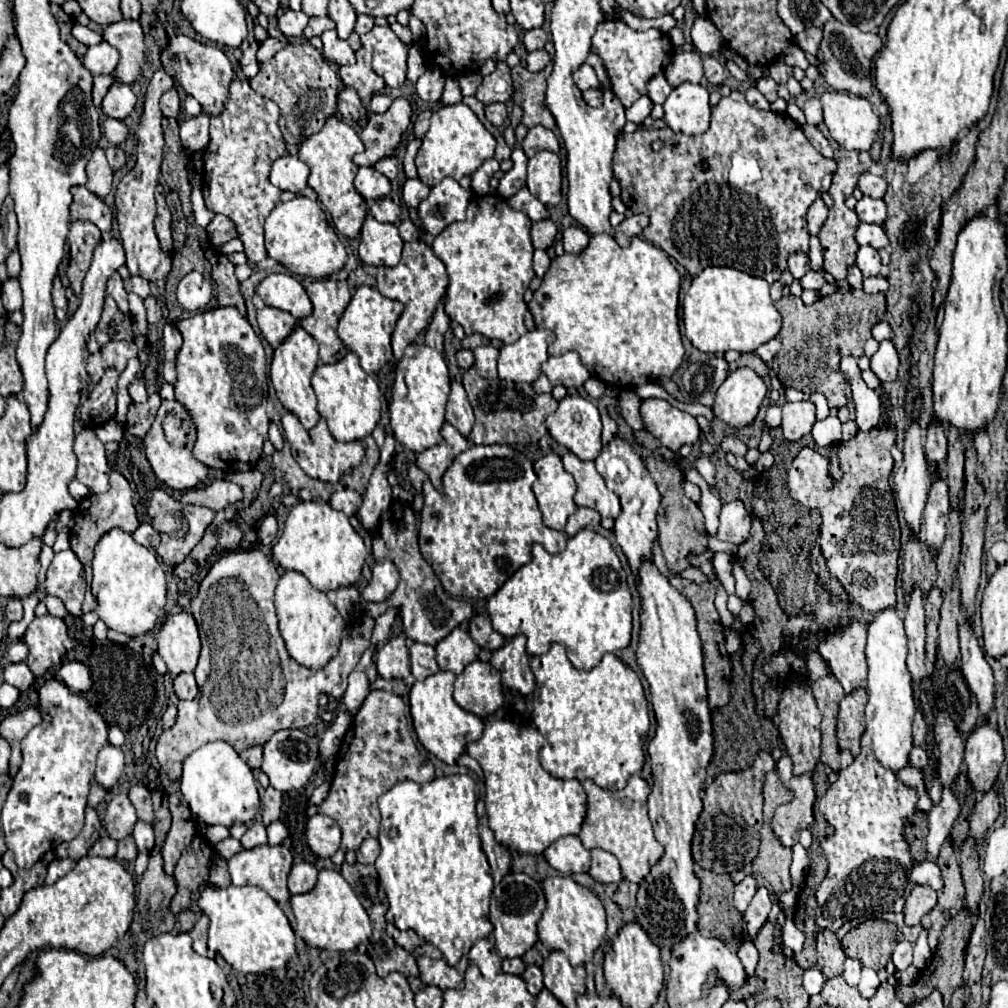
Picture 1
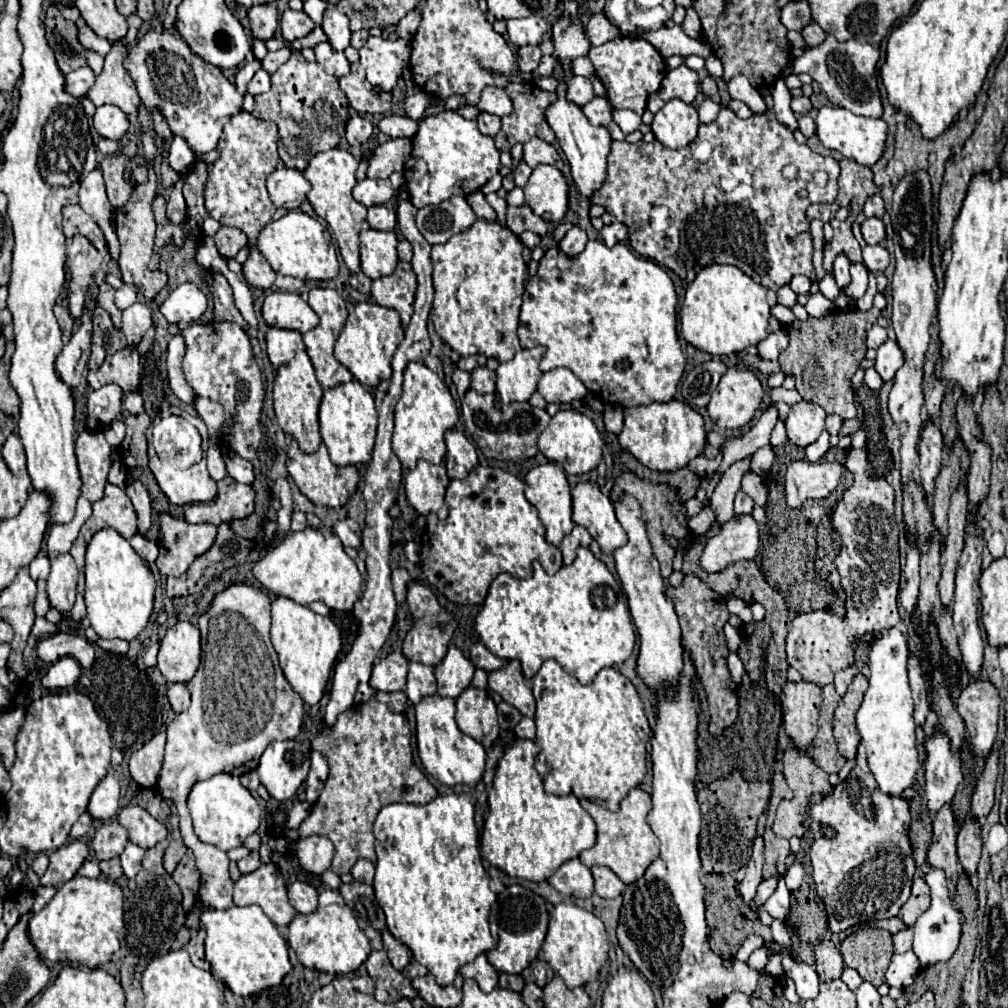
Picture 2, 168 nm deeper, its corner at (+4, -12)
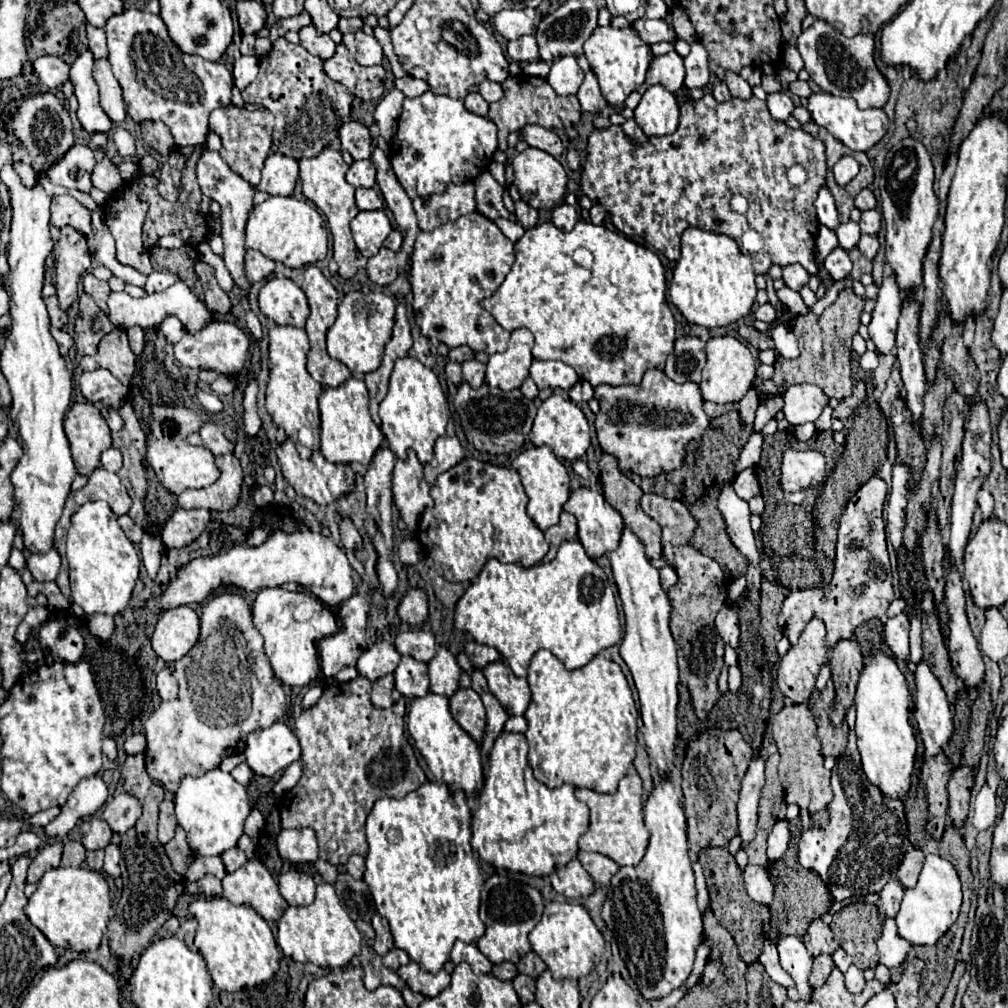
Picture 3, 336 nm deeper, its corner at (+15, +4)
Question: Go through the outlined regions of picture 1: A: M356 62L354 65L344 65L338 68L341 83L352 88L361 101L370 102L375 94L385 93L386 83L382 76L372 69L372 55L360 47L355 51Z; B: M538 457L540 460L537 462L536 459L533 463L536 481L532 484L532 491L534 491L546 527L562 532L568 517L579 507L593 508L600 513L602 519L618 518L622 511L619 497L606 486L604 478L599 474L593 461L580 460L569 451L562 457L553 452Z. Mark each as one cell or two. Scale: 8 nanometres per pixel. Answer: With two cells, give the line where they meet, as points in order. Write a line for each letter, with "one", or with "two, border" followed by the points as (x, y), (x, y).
A: one
B: two, border (561, 457), (563, 468), (575, 482), (576, 488), (573, 500), (579, 506)

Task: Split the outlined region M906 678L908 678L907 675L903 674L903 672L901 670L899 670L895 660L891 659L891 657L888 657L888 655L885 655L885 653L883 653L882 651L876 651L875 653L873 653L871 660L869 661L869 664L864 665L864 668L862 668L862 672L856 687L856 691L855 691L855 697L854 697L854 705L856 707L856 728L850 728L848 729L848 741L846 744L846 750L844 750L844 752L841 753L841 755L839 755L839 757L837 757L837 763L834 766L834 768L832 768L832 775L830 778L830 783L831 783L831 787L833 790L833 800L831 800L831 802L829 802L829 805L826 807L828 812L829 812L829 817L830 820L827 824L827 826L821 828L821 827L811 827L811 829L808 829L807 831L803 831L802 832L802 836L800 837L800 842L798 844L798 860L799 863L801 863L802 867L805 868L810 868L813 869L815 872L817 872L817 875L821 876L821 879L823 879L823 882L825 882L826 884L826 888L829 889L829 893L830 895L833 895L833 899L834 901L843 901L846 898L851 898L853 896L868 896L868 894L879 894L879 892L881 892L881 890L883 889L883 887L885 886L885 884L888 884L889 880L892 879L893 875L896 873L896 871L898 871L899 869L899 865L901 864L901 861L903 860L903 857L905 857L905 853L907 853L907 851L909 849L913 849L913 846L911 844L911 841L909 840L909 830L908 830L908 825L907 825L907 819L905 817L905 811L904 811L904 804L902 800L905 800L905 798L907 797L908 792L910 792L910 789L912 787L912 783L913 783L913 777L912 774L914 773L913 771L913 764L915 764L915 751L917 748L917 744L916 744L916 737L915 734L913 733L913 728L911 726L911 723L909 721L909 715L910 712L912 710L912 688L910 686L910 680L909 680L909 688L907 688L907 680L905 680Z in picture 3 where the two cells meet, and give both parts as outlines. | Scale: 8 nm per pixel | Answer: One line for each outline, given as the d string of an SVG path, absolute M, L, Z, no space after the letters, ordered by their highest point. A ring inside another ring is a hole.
M876 651L875 653L873 653L871 660L869 661L869 664L864 665L864 668L862 668L862 672L856 687L855 697L854 697L854 705L857 710L856 711L857 719L856 719L856 728L855 728L856 744L857 744L859 755L861 755L861 764L863 767L863 772L865 772L865 776L867 776L867 780L869 780L869 782L873 784L873 786L879 788L879 790L881 790L881 792L884 794L885 797L892 798L894 800L905 800L908 792L910 792L914 780L912 774L914 773L913 764L915 764L915 755L916 755L915 751L917 748L917 744L915 740L916 739L915 734L913 733L914 732L913 728L909 721L909 717L910 717L909 715L912 710L913 692L910 686L910 680L909 680L909 688L907 688L907 680L905 680L906 678L908 678L908 676L903 674L903 672L899 670L895 660L891 659L891 657L888 657L888 655L885 655L885 653L883 653L882 651Z
M848 729L846 750L836 760L837 763L832 768L830 778L833 800L826 807L830 820L823 828L811 827L802 832L798 844L798 860L802 867L813 869L817 875L821 876L830 895L833 895L834 901L843 901L853 896L878 895L898 871L905 853L913 849L908 836L904 804L902 800L885 797L879 788L867 780L861 764L861 755L857 749L855 729Z

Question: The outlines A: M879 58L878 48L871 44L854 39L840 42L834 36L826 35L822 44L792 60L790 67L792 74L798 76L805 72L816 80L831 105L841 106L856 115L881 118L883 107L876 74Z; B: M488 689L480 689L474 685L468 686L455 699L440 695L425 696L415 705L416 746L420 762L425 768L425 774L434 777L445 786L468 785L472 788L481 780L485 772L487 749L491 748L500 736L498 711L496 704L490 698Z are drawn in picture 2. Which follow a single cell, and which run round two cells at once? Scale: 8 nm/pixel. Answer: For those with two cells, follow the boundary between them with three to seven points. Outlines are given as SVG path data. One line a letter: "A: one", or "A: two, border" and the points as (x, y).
A: one
B: two, border (455, 699), (454, 719), (456, 725), (476, 739), (486, 749)

